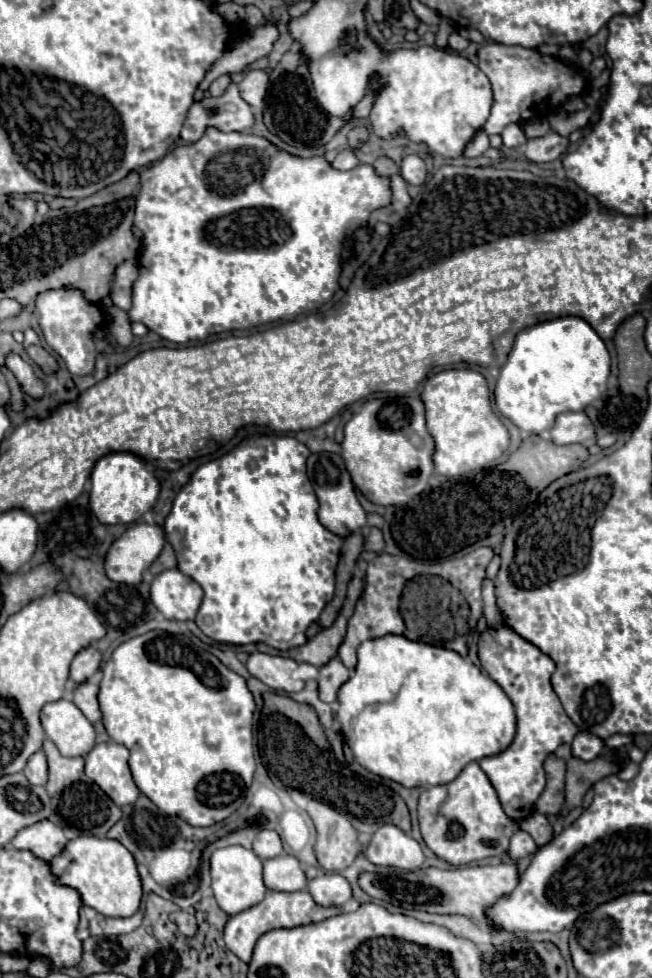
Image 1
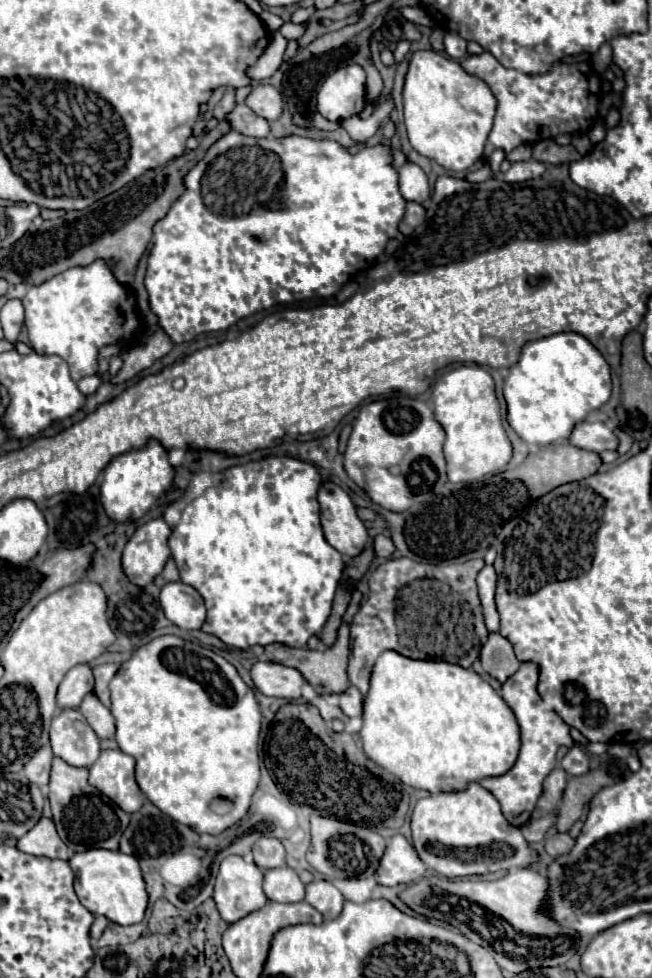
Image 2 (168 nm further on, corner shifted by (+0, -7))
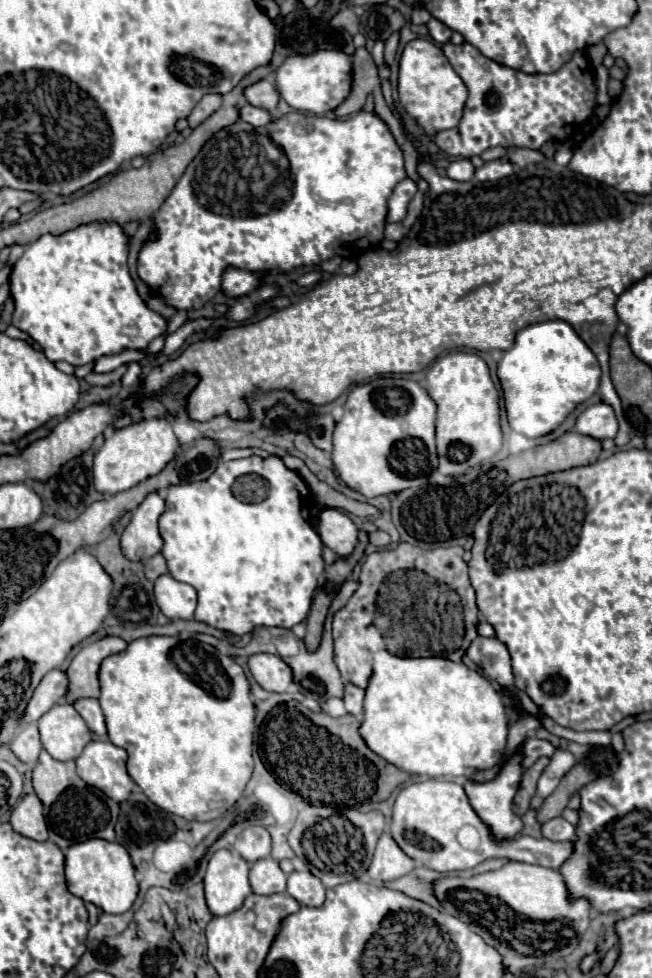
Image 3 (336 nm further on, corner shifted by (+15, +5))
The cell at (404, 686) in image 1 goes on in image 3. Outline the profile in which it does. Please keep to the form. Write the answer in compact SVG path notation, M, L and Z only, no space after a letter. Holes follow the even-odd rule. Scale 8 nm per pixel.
M380 650L374 654L374 674L370 678L370 684L366 688L366 700L364 700L364 720L360 726L360 734L366 740L368 748L372 752L376 752L378 756L382 756L386 762L398 766L404 772L410 774L418 774L418 776L430 776L430 778L468 778L474 772L492 768L498 764L498 760L502 758L502 750L506 746L506 738L508 738L508 712L504 706L502 696L494 690L494 686L476 670L470 670L466 664L462 662L452 662L446 658L398 658L388 654L386 650Z

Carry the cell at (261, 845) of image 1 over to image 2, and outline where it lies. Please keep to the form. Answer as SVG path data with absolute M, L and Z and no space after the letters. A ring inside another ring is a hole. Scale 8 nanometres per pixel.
M261 836L253 846L255 864L263 870L263 878L267 870L279 868L285 864L285 848L273 836Z

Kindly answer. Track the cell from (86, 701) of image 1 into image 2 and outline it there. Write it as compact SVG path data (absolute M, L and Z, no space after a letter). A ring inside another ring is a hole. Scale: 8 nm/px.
M87 694L87 698L83 698L79 712L85 716L85 720L91 724L91 728L95 730L95 734L99 738L113 738L115 736L115 720L111 716L111 710L107 706L103 706L99 702L99 698L95 698L95 694Z

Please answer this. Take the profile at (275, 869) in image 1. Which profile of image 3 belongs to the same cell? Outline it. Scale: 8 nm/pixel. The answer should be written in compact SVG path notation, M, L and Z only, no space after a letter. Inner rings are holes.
M262 858L250 868L250 886L254 894L278 894L286 892L286 874L272 858Z

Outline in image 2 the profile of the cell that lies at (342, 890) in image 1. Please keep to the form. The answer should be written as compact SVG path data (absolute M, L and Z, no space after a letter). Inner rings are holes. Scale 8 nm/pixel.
M317 880L305 886L305 902L323 914L325 920L333 920L343 910L343 894L327 880Z

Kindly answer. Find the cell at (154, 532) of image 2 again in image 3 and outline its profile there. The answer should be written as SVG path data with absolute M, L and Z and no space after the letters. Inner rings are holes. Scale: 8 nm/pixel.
M160 492L148 494L134 510L130 524L122 534L122 550L130 560L148 560L162 550L164 540L158 532L158 518L164 510L166 502Z

